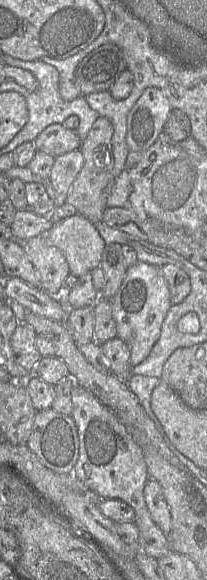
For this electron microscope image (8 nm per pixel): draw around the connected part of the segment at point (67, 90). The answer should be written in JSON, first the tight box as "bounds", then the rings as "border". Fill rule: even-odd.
{"bounds":[40,38,97,102],"border":[[[97,38],[91,44],[89,44],[86,48],[84,48],[83,50],[79,51],[78,53],[66,59],[53,59],[49,57],[41,58],[40,61],[51,65],[58,70],[59,72],[59,93],[60,93],[61,98],[64,101],[68,101],[68,102],[72,101],[81,95],[77,81],[76,81],[76,70],[79,64],[83,61],[83,59],[93,51],[93,43],[96,40]]]}

